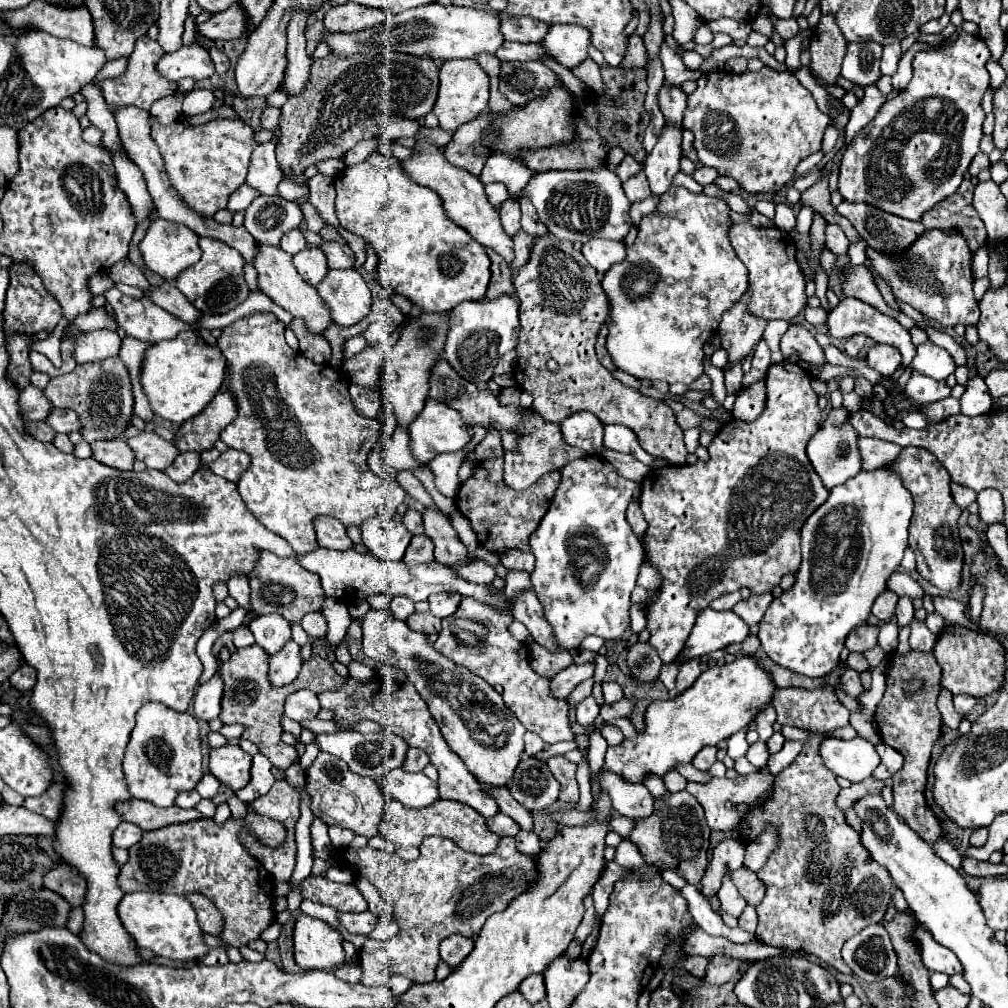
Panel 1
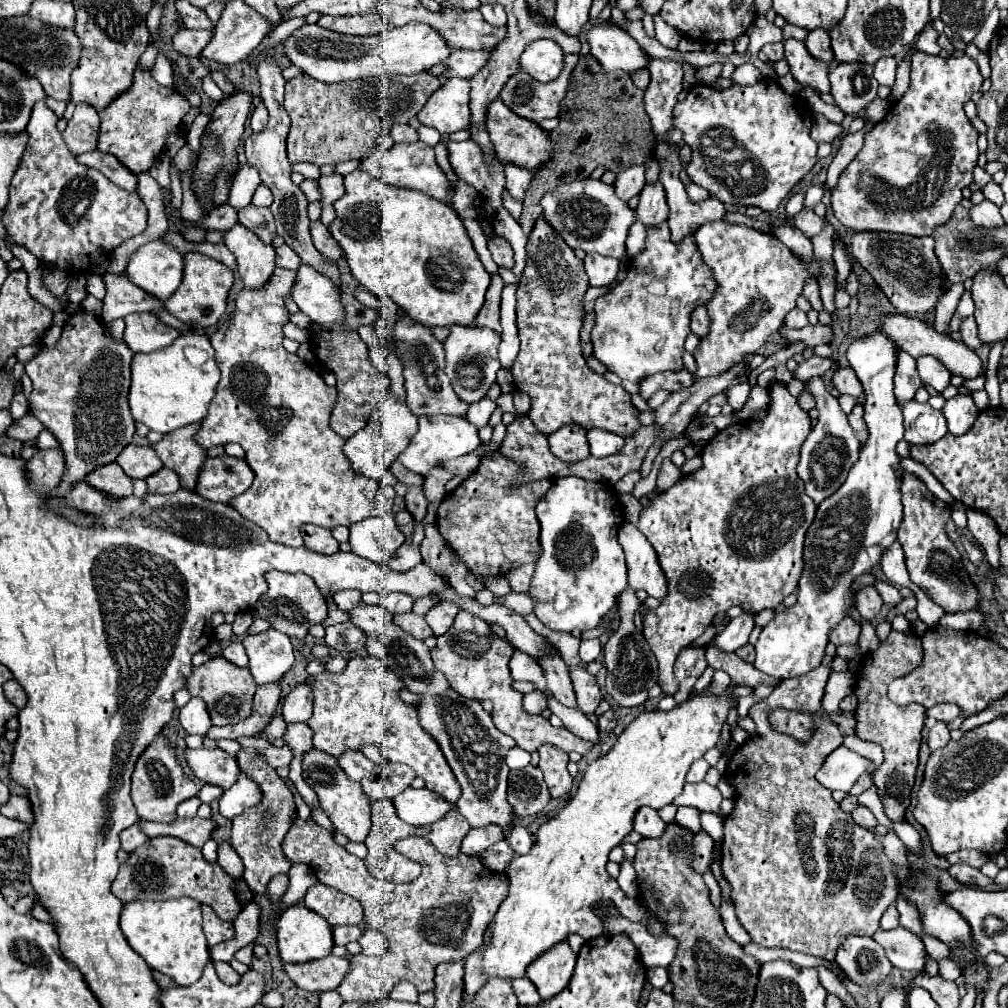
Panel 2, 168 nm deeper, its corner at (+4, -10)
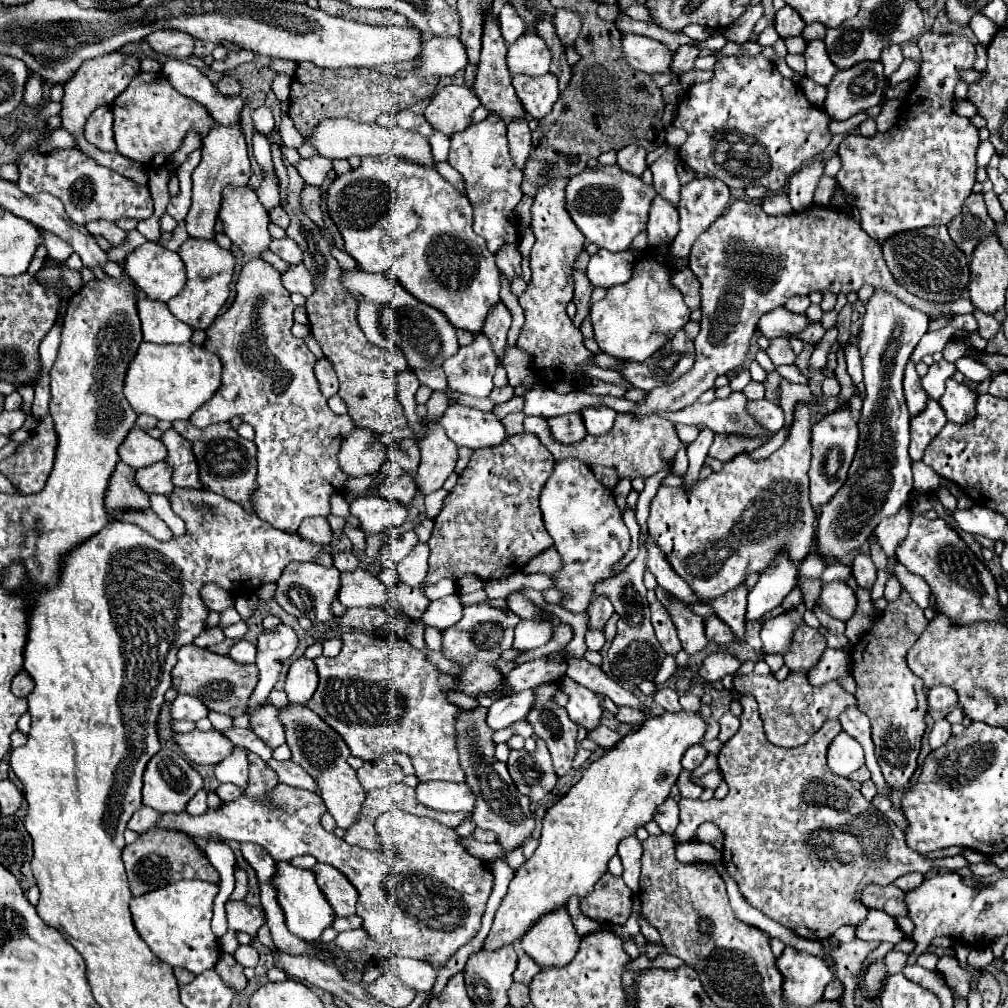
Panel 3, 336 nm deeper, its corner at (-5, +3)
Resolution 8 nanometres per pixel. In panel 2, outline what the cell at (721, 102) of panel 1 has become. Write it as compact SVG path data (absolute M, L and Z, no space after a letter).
M766 77L752 87L732 85L728 89L714 89L710 85L694 85L684 101L676 105L674 127L684 133L684 143L692 149L692 161L686 167L690 179L708 189L710 195L732 207L760 207L762 211L776 211L790 189L814 167L816 141L810 137L812 113L794 95L786 93L774 79Z

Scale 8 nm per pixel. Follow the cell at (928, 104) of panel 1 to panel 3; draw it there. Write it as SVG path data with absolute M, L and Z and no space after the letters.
M925 32L917 44L923 54L923 64L911 98L907 98L903 104L905 114L901 116L899 124L873 138L849 134L839 146L843 166L835 178L839 186L843 186L849 196L853 196L849 198L849 204L859 210L863 230L879 244L899 232L949 224L955 216L961 214L963 202L973 192L975 184L975 152L979 146L979 132L967 118L957 116L951 108L953 90L959 82L959 70L971 70L975 60L975 46L963 34L939 32Z

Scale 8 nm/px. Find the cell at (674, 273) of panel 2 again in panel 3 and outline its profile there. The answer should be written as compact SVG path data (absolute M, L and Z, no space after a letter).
M667 248L641 254L635 262L631 280L619 288L609 288L607 296L591 306L591 322L595 330L593 340L601 352L619 360L645 362L667 342L667 334L673 334L689 322L689 308L683 304L683 296L669 284L671 270L685 268L687 264L689 260L679 260L679 264L675 264Z

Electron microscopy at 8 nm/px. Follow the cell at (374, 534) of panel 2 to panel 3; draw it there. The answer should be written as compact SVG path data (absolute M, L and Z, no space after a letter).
M381 496L355 498L349 502L349 510L359 518L361 530L367 534L381 534L389 526L401 526L407 518L407 508L403 504Z

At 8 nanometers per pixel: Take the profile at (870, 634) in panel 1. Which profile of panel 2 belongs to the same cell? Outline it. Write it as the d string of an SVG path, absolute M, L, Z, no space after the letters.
M846 617L846 621L842 621L842 625L838 625L838 629L830 633L830 643L834 643L836 647L858 645L858 637L860 637L860 625L852 617Z

